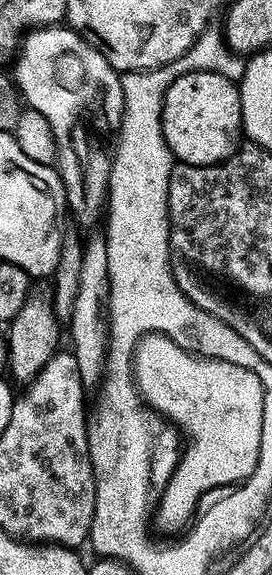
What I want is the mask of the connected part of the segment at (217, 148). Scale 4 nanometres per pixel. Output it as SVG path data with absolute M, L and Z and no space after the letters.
M188 72L165 91L161 128L169 150L180 162L220 164L234 154L237 130L240 132L242 127L241 92L238 84L224 75Z

